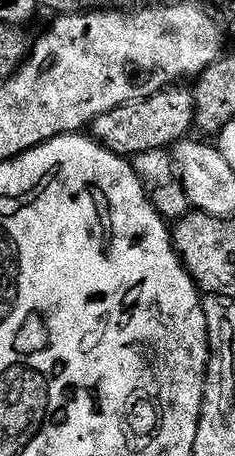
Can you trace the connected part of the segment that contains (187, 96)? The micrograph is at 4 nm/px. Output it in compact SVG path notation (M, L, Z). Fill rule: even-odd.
M171 87L162 89L148 99L124 103L104 111L90 122L88 129L94 140L108 151L132 159L144 151L170 149L191 132L194 126L194 94L189 88Z

